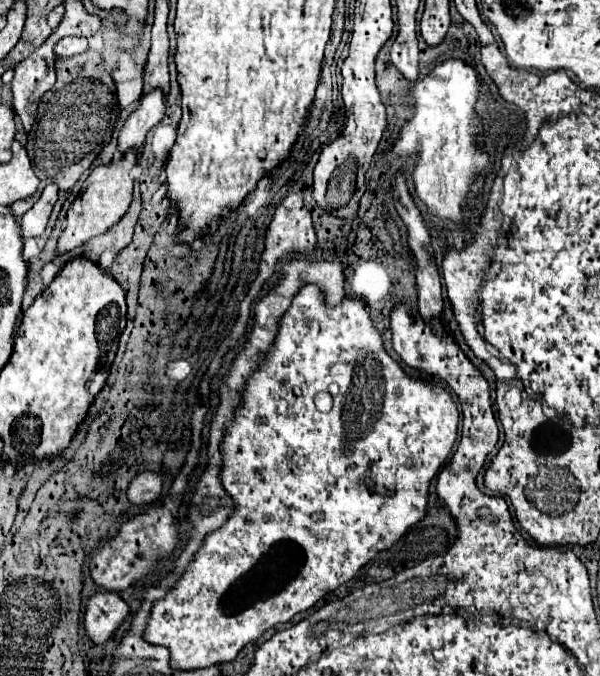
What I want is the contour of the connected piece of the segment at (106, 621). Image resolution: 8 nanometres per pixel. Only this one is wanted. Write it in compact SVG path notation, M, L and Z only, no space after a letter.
M95 592L85 606L85 634L87 638L101 646L129 616L129 606L117 592Z

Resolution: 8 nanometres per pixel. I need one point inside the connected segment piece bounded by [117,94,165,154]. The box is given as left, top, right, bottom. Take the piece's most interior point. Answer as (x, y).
(151, 109)

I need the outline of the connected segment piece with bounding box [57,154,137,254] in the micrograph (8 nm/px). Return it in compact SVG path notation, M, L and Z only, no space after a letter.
M125 154L125 158L115 156L111 164L97 166L95 170L91 170L91 174L87 176L87 180L81 188L79 200L75 200L67 212L67 226L65 226L63 234L59 236L57 254L71 252L73 248L85 244L87 240L105 234L111 226L115 226L125 216L125 212L131 204L131 192L133 192L133 180L131 180L129 172L135 164L137 164L137 160L133 158L133 154Z

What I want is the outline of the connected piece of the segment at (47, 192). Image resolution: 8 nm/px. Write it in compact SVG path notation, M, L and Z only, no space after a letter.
M47 186L39 200L33 204L31 210L27 210L21 218L21 236L23 238L37 238L45 232L47 220L51 216L51 210L57 202L57 186Z

